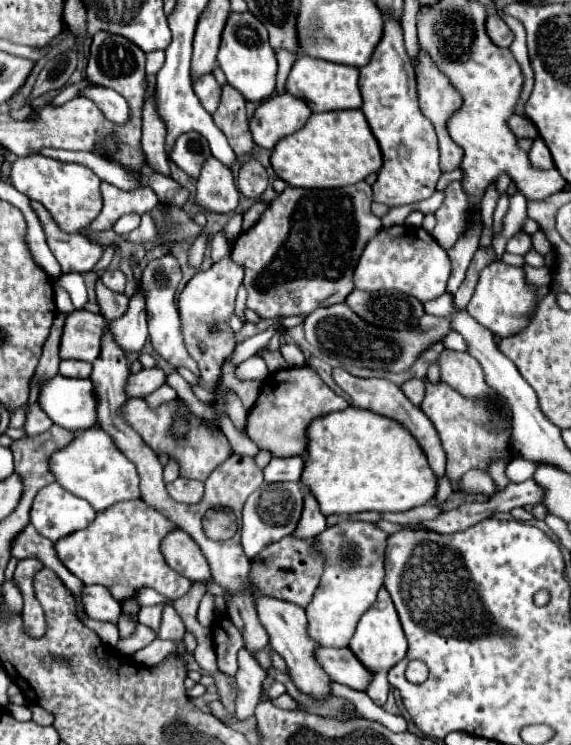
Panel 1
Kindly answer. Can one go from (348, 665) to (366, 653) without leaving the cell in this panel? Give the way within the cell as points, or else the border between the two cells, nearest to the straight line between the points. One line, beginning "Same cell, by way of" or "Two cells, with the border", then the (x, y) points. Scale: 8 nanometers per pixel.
Two cells, with the border (348, 648), (372, 673), (371, 681), (369, 681), (365, 691)

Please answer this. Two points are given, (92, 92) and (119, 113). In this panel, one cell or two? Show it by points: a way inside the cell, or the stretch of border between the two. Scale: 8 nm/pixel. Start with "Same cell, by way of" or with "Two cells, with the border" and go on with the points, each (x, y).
Same cell, by way of (116, 100), (120, 112)

